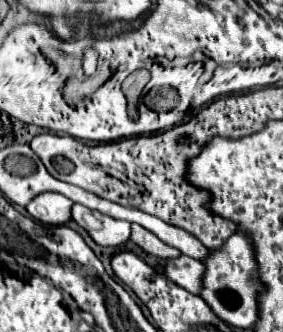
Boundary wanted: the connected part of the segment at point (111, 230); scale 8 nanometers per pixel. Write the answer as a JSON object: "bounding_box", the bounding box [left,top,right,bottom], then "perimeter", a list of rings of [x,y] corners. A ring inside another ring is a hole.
{"bounding_box":[71,204,131,246],"perimeter":[[[73,204],[71,218],[89,232],[99,246],[119,246],[129,240],[131,224],[125,220],[109,218],[101,212],[93,212],[81,204]]]}

